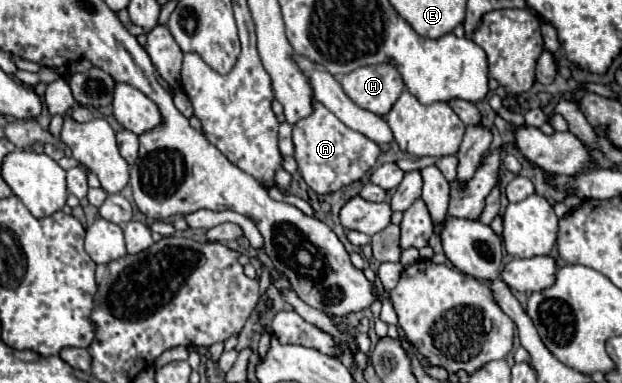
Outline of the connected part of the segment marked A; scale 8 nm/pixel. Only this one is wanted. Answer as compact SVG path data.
M313 100L313 112L293 126L293 144L297 168L305 184L319 196L337 192L343 186L361 180L365 172L375 166L381 154L373 140L347 128L331 110L327 110L323 104L317 104L317 100Z

